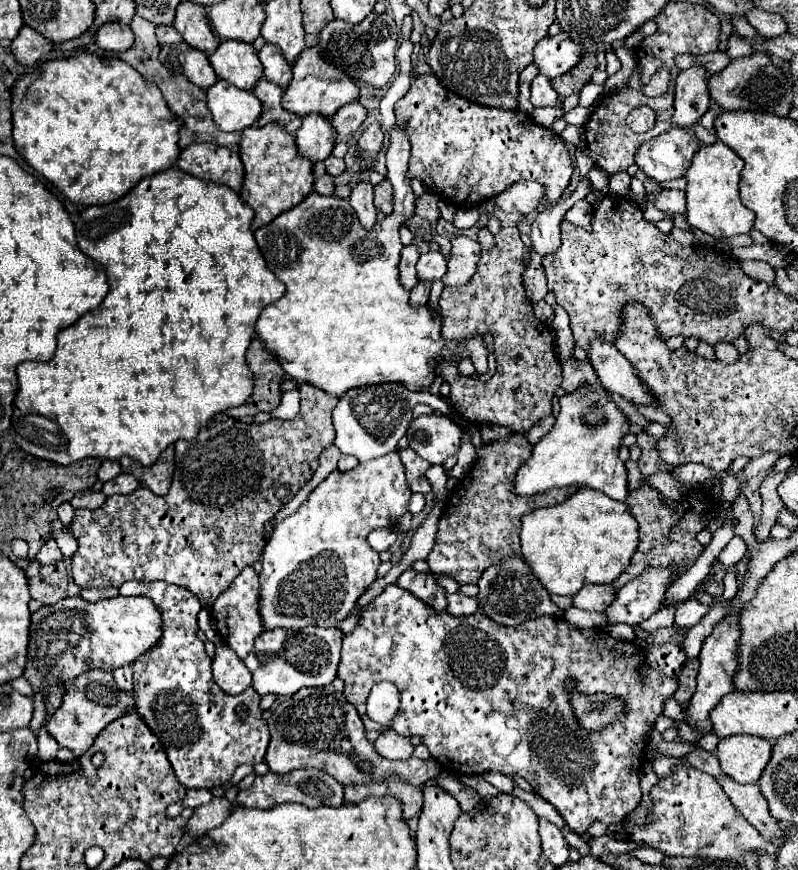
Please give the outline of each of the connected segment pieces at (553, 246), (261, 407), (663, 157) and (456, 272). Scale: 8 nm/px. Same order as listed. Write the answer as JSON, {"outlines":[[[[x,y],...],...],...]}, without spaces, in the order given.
{"outlines":[[[[584,177],[582,183],[584,183],[584,187],[578,187],[578,189],[572,193],[572,197],[568,197],[568,199],[562,201],[562,203],[556,203],[556,205],[552,205],[552,207],[544,207],[544,209],[536,215],[536,219],[534,219],[534,223],[532,223],[530,239],[532,239],[532,245],[534,245],[536,253],[540,253],[542,257],[554,253],[554,251],[560,247],[560,223],[562,223],[566,211],[568,211],[576,201],[584,199],[584,197],[590,193],[590,189],[592,189],[590,179]]],[[[254,337],[254,341],[248,347],[248,365],[252,373],[256,375],[256,385],[254,393],[250,395],[248,403],[240,407],[232,407],[226,411],[230,417],[244,417],[244,415],[256,415],[260,411],[272,411],[280,405],[282,399],[282,381],[284,381],[284,371],[280,369],[280,363],[268,349],[264,349],[264,343]]],[[[668,129],[636,151],[636,165],[656,181],[678,179],[690,167],[700,141],[692,129]]],[[[458,235],[450,239],[452,251],[450,251],[450,261],[448,261],[448,271],[442,277],[444,285],[464,285],[472,279],[476,271],[476,263],[480,257],[480,243],[476,239]]]]}

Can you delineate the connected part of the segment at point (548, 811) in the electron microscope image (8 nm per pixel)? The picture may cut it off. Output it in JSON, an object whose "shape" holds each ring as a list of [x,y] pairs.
{"shape":[[[517,786],[514,787],[512,795],[526,801],[531,809],[540,817],[548,819],[558,828],[563,828],[566,824],[555,807],[534,792],[527,792]]]}

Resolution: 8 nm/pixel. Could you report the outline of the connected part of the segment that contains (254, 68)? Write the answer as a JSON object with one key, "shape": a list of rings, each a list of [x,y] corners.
{"shape":[[[222,41],[210,55],[210,65],[216,75],[238,89],[252,91],[262,79],[262,63],[256,49],[246,41]]]}

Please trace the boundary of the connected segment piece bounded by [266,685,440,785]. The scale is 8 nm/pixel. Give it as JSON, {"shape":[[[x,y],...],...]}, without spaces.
{"shape":[[[332,685],[326,687],[304,687],[292,697],[284,699],[278,703],[274,709],[272,717],[268,719],[268,729],[270,729],[270,745],[266,751],[266,763],[274,773],[288,773],[292,769],[302,769],[302,767],[318,767],[326,773],[330,773],[338,783],[342,785],[360,785],[360,783],[374,783],[374,781],[386,781],[390,775],[398,775],[408,783],[422,785],[426,779],[432,779],[436,773],[440,773],[440,765],[436,759],[416,759],[410,757],[406,761],[390,761],[384,759],[382,755],[376,753],[374,745],[366,739],[364,725],[356,713],[356,709],[346,701],[342,691],[336,691]]]}

